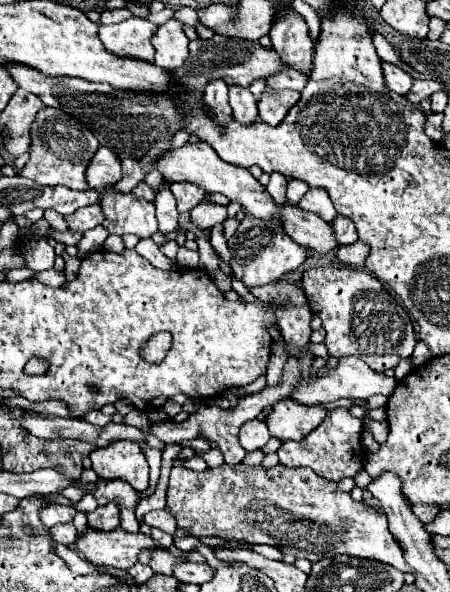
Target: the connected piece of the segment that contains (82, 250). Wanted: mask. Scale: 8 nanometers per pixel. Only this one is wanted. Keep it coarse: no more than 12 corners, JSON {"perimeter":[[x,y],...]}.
{"perimeter":[[102,225],[84,233],[78,255],[86,257],[102,247],[108,231]]}

